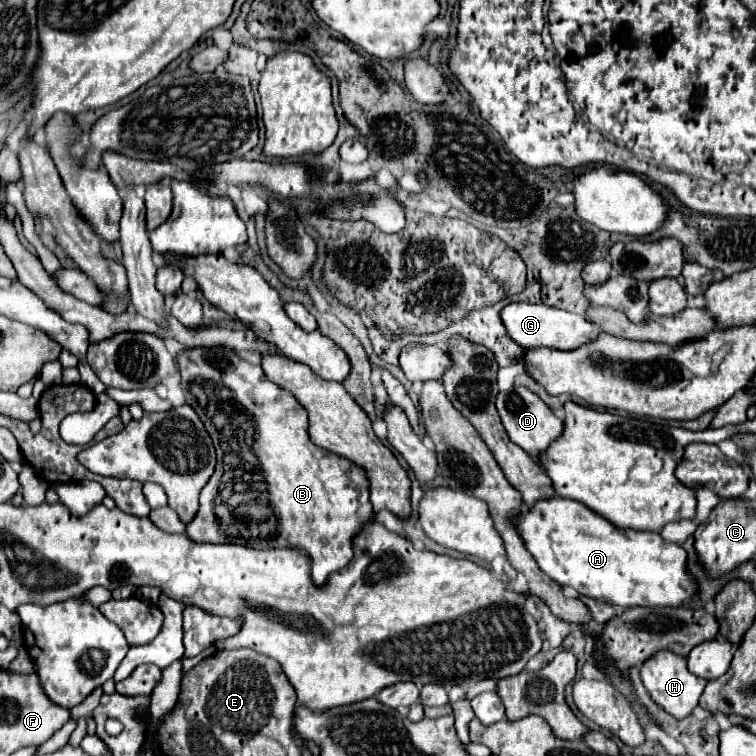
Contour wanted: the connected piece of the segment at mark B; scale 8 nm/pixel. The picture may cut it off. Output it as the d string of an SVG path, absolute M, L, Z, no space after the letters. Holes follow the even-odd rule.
M206 347L178 353L178 365L182 375L180 387L186 395L186 403L190 403L190 407L202 419L218 455L216 471L200 493L200 511L188 525L186 533L194 537L194 541L234 543L254 549L302 549L312 561L310 573L314 585L324 587L328 577L344 569L354 557L352 539L362 531L362 525L374 521L374 509L370 503L370 489L364 469L314 445L308 437L308 417L302 405L298 405L290 393L278 389L278 385L274 385L264 375L260 365L252 365L240 359L234 351L228 353L224 349ZM224 407L244 409L244 413L252 417L254 425L232 423L230 409L224 411ZM264 483L270 497L264 497Z

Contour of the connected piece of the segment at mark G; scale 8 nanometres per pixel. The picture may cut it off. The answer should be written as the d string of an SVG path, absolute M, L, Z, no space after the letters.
M510 303L502 309L500 319L506 327L506 333L512 341L516 341L522 349L534 349L534 347L550 347L550 349L562 349L572 351L584 345L586 341L592 341L596 337L592 323L588 323L580 315L572 315L568 311L548 307L548 305L532 305L532 303Z

